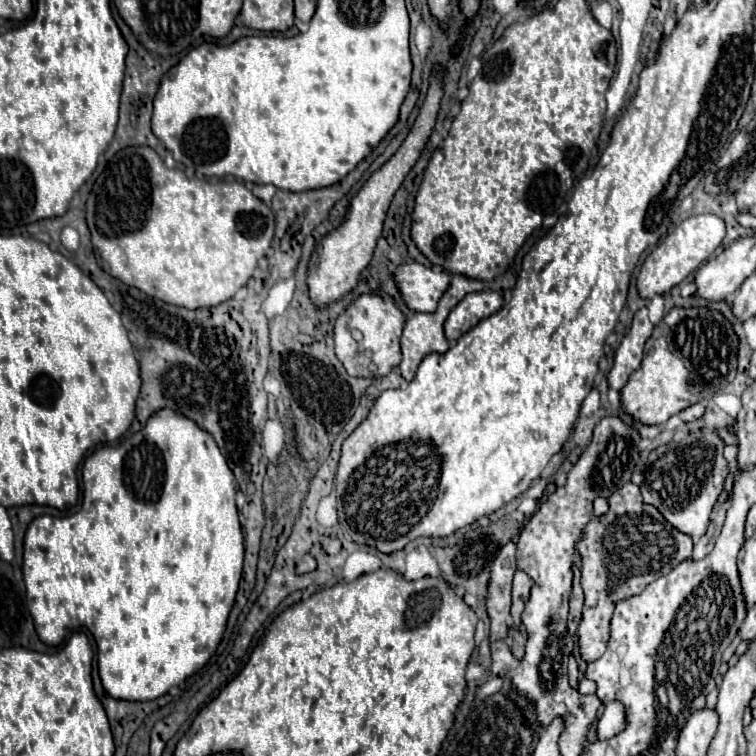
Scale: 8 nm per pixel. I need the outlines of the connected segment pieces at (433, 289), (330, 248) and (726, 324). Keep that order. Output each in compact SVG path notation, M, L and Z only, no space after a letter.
M410 262L396 270L396 282L410 310L434 312L438 300L450 286L450 274L444 270L436 272L418 262Z
M436 74L430 78L430 90L424 100L424 106L420 108L414 128L408 134L408 138L402 142L400 150L378 172L374 172L370 176L370 180L358 190L358 194L352 198L352 204L350 204L344 224L340 228L332 230L328 236L324 236L316 244L316 250L308 264L308 286L310 286L310 298L314 304L326 306L326 304L342 298L346 292L350 292L356 286L360 272L372 260L372 252L376 248L376 240L380 238L382 222L386 218L390 200L394 198L396 190L400 188L400 184L406 178L406 174L410 172L410 168L416 164L420 150L424 148L424 144L430 136L430 130L432 130L436 114L438 114L440 98L442 98L442 74Z
M706 306L672 308L666 314L666 318L654 328L654 334L646 342L644 362L640 370L634 372L628 384L620 390L622 404L626 412L632 418L640 420L642 424L664 424L670 416L678 414L680 410L706 398L712 398L712 394L726 388L736 378L736 370L738 370L738 336L730 320L722 312L710 310Z

